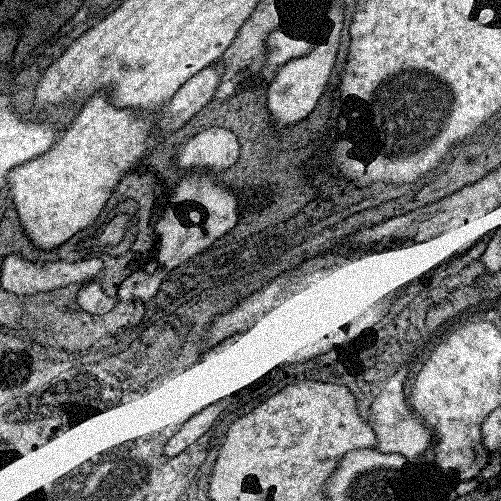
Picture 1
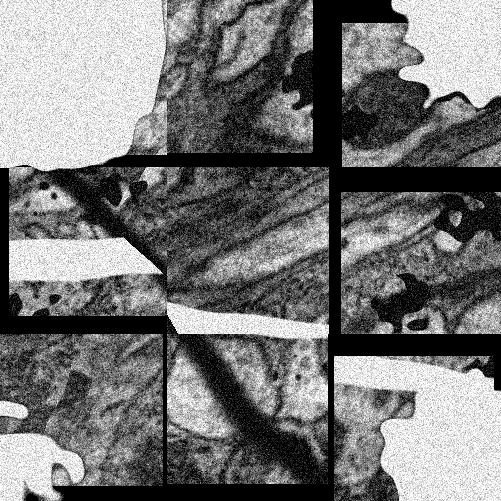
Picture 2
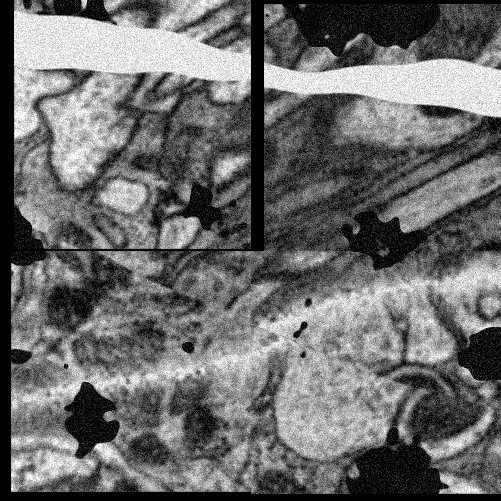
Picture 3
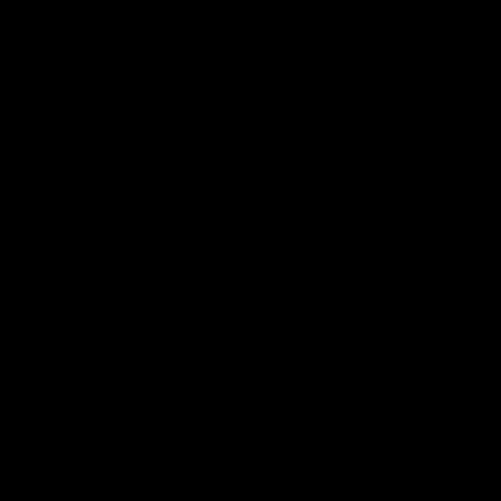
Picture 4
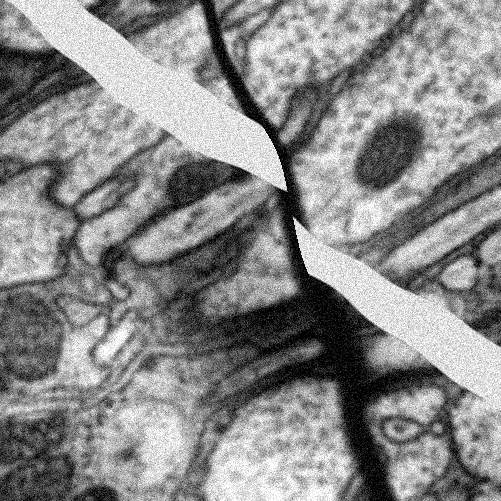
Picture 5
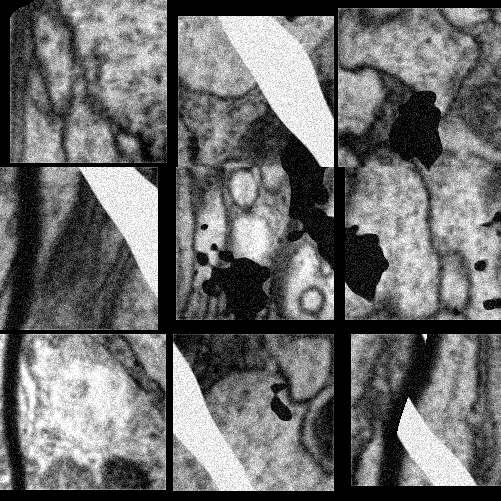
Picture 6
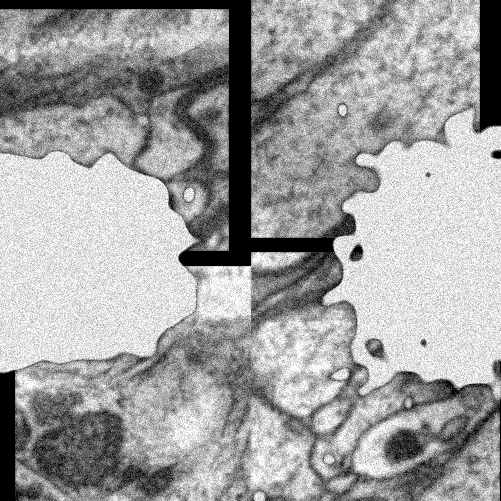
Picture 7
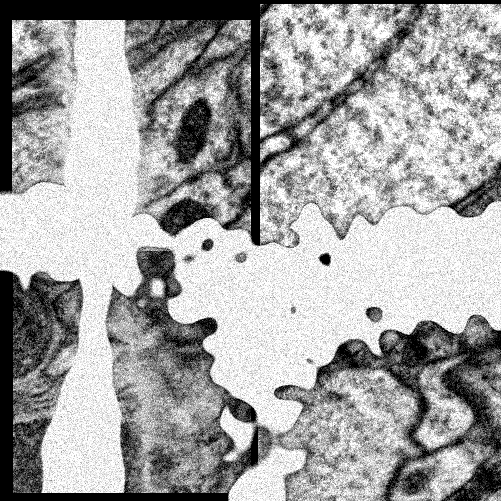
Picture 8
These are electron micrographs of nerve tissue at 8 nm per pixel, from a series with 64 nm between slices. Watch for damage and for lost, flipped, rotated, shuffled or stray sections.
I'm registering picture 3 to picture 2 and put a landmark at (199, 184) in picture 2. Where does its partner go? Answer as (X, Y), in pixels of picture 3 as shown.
(291, 164)

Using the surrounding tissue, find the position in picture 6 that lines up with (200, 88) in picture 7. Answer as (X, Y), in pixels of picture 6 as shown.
(287, 290)

